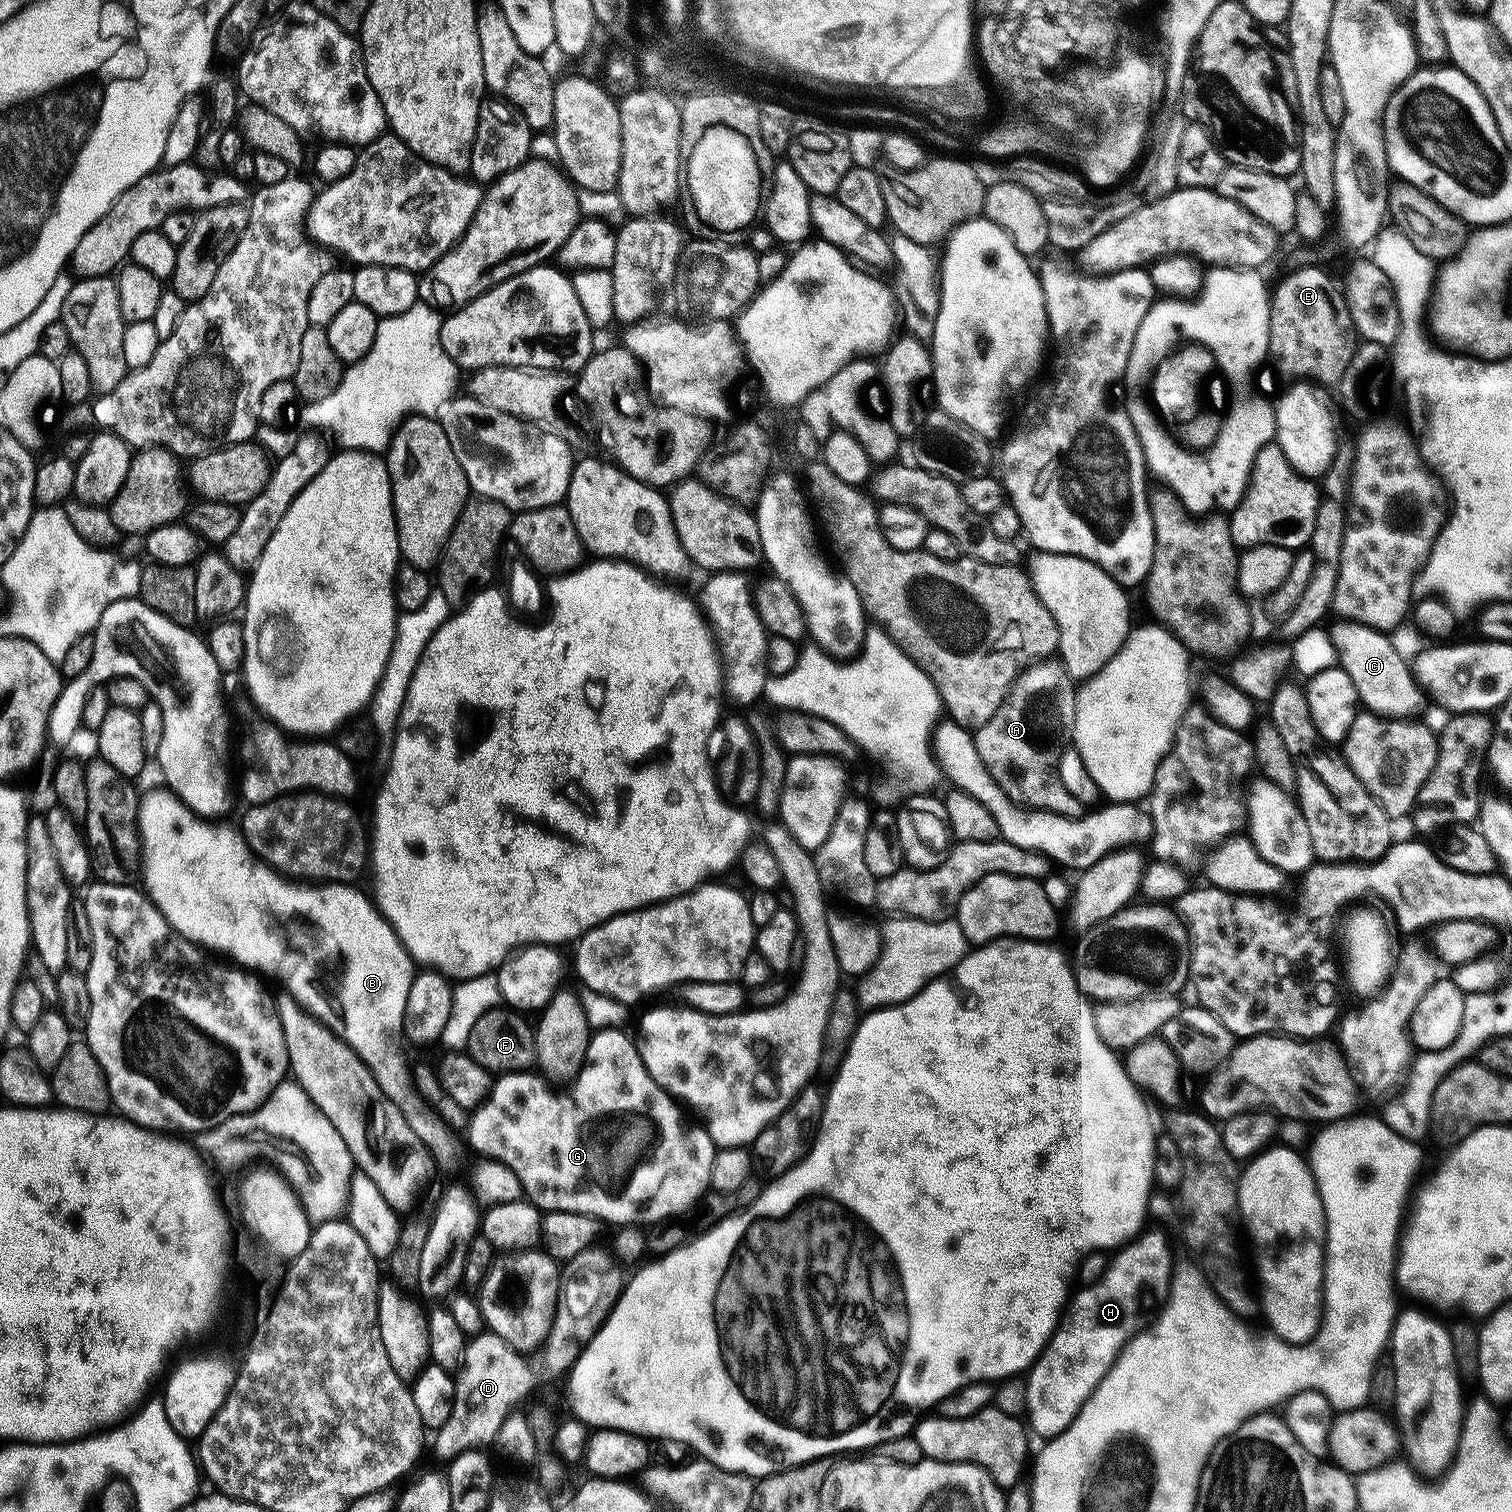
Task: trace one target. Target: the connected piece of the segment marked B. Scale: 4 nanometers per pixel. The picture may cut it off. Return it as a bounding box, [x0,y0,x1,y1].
[140,790,457,1167]

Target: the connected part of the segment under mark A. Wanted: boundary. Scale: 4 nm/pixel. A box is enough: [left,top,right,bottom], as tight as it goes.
[974,662,1085,818]

